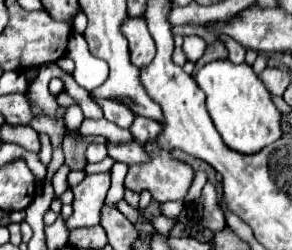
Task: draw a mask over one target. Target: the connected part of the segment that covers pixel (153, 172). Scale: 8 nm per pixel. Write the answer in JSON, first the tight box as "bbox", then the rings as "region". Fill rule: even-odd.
{"bbox":[125,140,193,202],"region":[[[149,140],[145,148],[153,156],[151,162],[129,166],[125,186],[135,192],[149,190],[151,196],[159,202],[183,200],[193,182],[191,166],[173,160],[169,152],[155,146],[155,140]]]}

